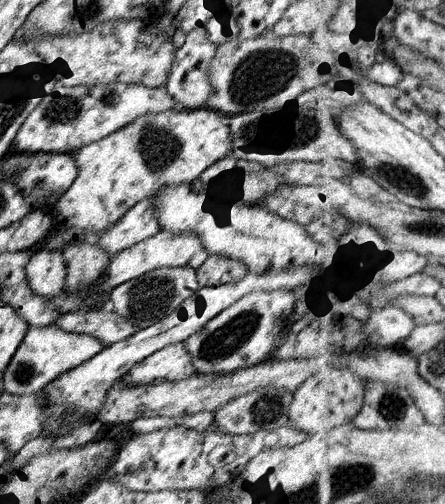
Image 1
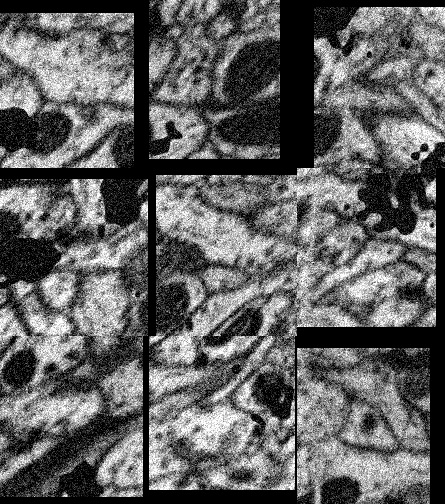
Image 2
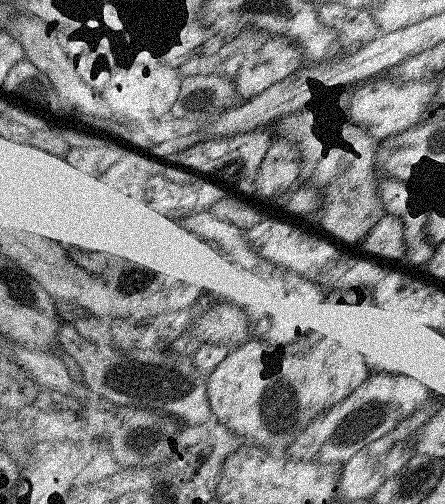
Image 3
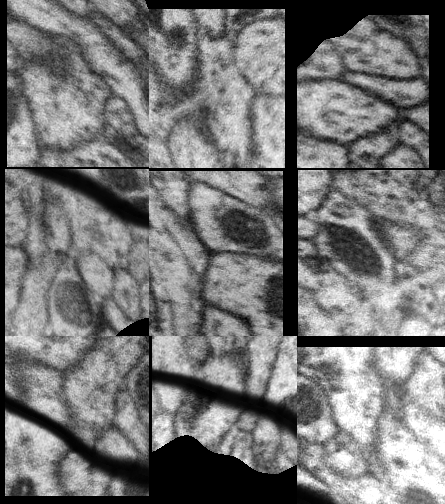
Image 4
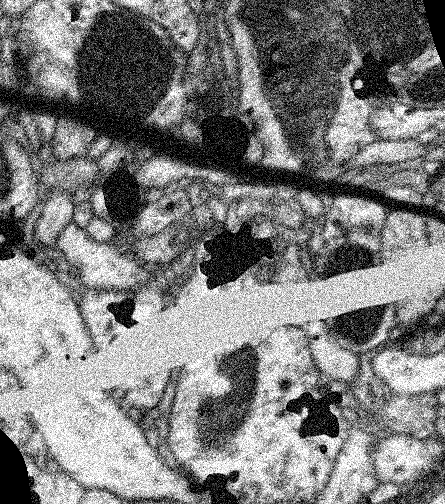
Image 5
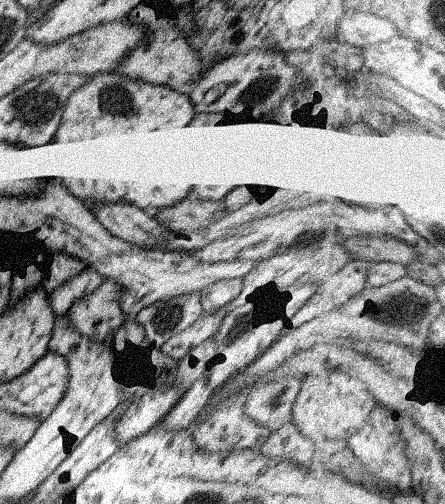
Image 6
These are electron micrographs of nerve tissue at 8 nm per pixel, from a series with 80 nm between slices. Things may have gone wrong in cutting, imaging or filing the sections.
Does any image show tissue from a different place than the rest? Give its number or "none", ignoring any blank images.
5

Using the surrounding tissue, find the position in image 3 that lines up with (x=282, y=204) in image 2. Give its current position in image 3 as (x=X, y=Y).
(x=160, y=308)

